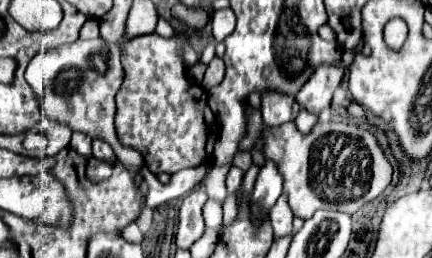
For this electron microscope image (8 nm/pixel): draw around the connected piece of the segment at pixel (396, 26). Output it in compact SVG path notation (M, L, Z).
M400 18L390 20L384 27L384 40L392 50L400 50L406 36L408 36L408 26Z

